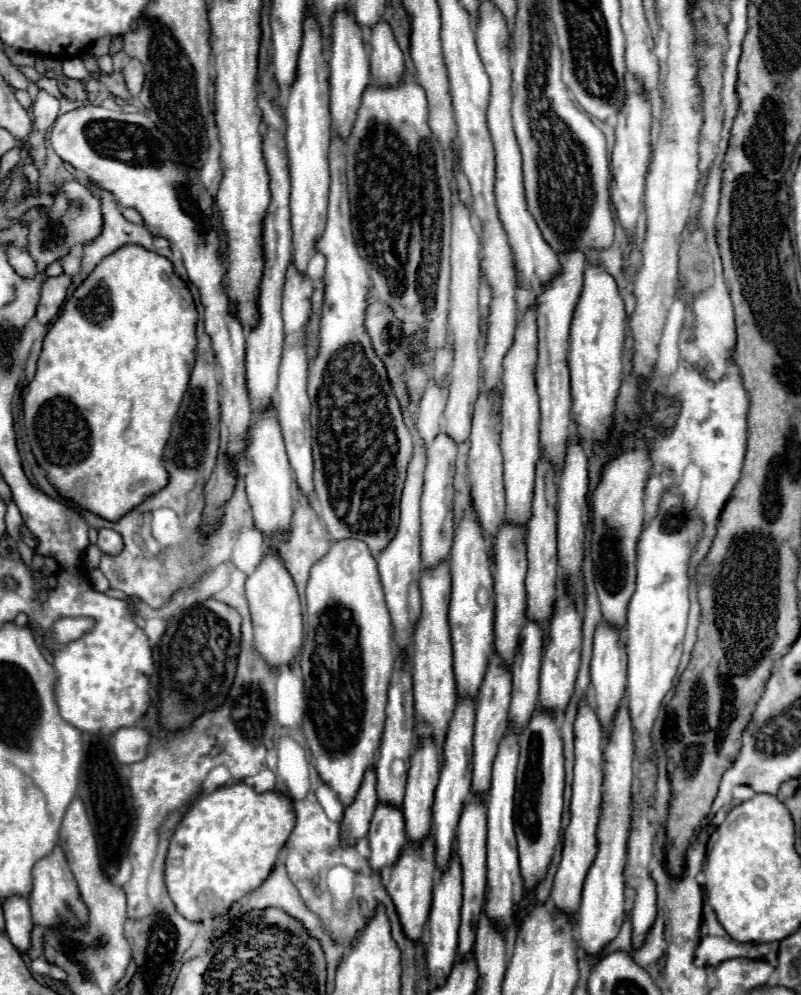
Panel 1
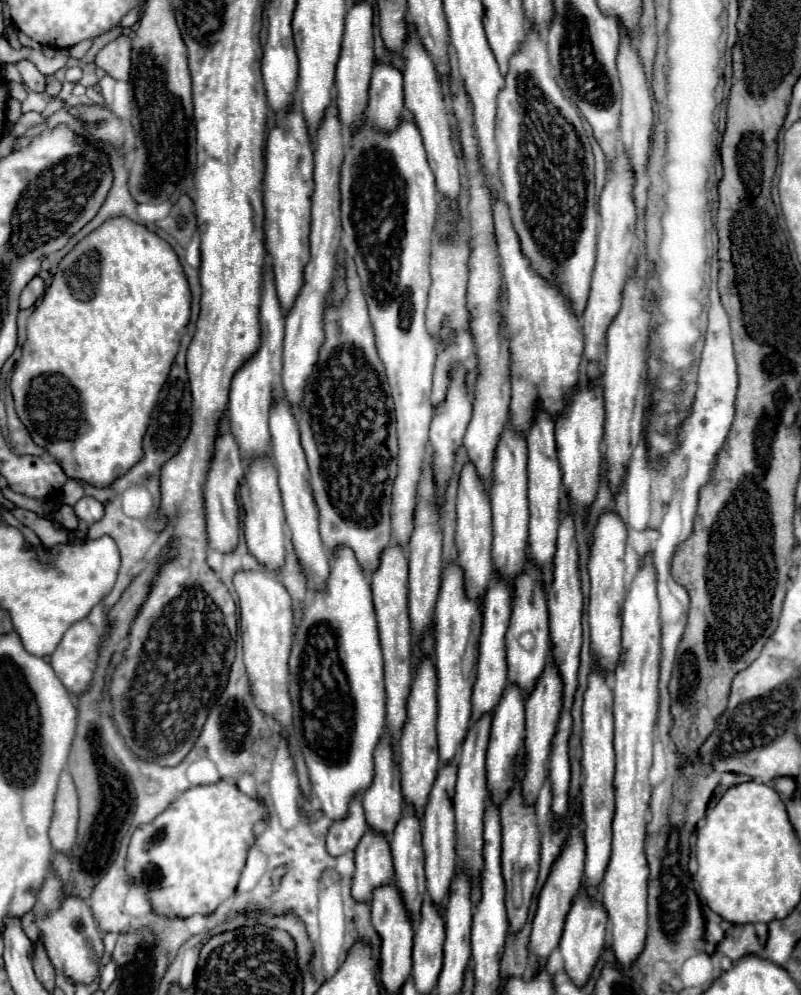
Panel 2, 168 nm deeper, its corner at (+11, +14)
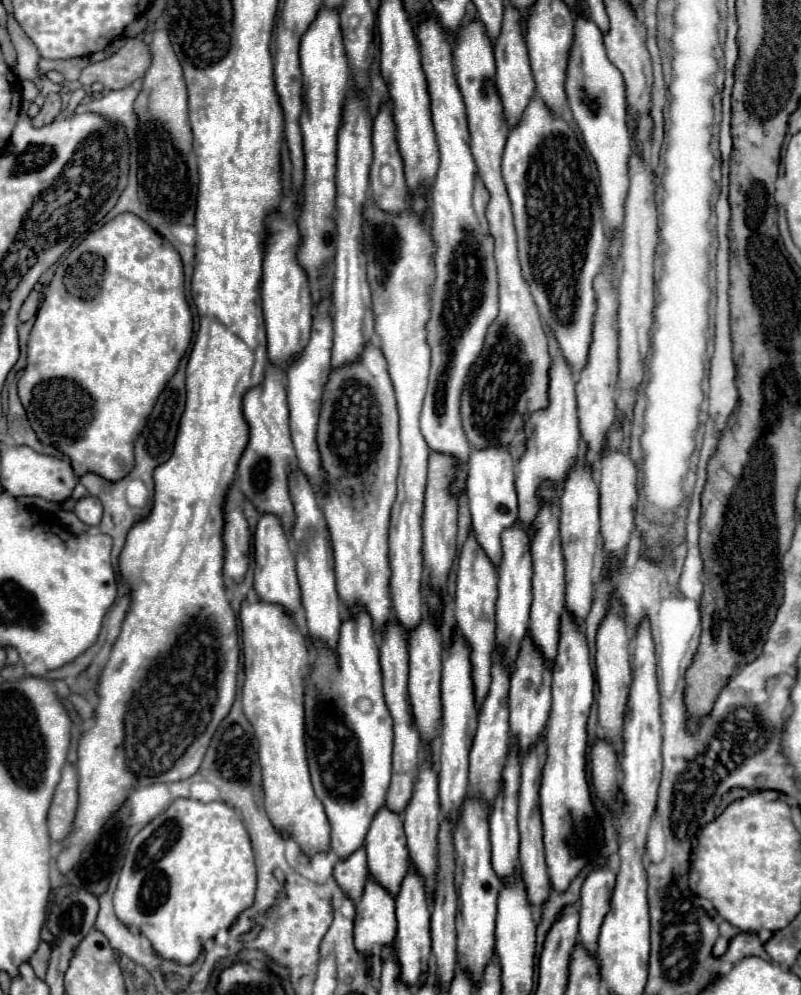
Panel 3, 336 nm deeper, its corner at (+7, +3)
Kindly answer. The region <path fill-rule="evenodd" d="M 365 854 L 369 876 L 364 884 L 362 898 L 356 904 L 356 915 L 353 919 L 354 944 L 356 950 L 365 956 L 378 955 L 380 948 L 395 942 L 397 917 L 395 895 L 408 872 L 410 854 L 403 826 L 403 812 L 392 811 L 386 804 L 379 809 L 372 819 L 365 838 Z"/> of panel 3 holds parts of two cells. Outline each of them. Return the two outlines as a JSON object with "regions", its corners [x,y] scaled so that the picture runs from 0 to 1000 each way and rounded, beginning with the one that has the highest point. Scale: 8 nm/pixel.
{"regions":[[[[482,808],[473,813],[459,832],[456,842],[456,858],[461,878],[466,884],[472,885],[491,901],[496,899],[512,868],[512,858],[503,830],[503,816],[489,815],[482,811]]],[[[461,879],[441,924],[442,949],[456,961],[472,960],[474,953],[493,947],[496,922],[493,901]]]]}

